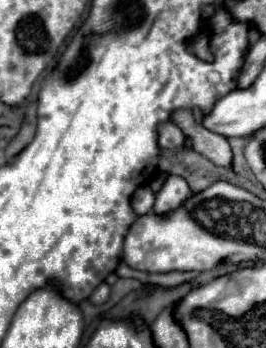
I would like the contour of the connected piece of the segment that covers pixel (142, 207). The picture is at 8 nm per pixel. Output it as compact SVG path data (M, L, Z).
M147 185L139 187L139 189L133 193L133 197L131 197L131 205L133 205L133 209L135 209L137 215L149 213L149 211L153 209L153 203L155 203L155 193L153 193L153 189L147 187Z

